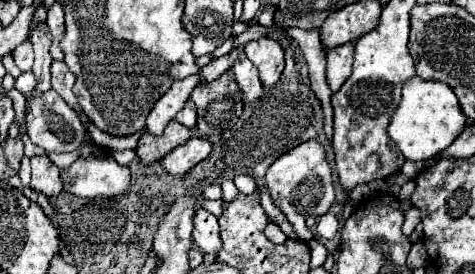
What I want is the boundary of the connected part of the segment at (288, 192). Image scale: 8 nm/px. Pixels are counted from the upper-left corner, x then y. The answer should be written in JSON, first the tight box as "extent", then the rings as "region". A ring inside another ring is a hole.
{"extent":[265,140,335,242],"region":[[[307,140],[307,142],[299,144],[297,148],[289,150],[287,154],[279,156],[269,166],[265,182],[267,182],[267,188],[271,192],[271,198],[273,198],[275,206],[281,208],[281,212],[293,224],[299,238],[309,242],[313,238],[313,234],[305,226],[305,218],[311,216],[311,214],[313,216],[323,216],[331,208],[331,204],[335,200],[333,184],[331,184],[331,168],[329,168],[329,164],[325,160],[323,146],[317,140]]]}

